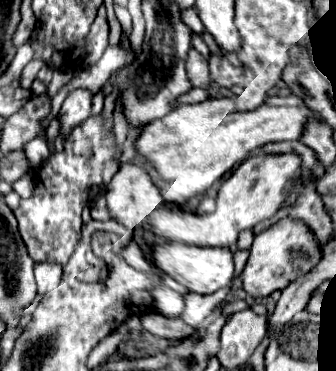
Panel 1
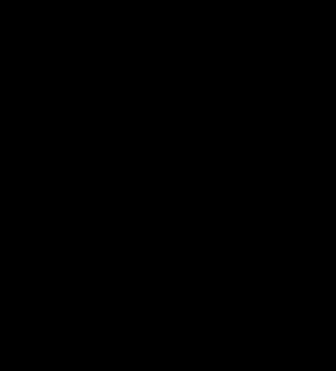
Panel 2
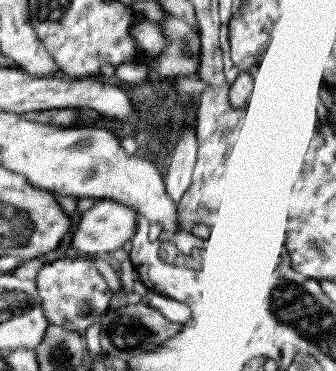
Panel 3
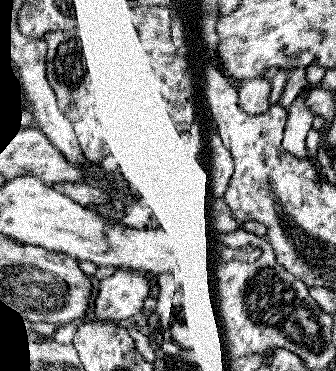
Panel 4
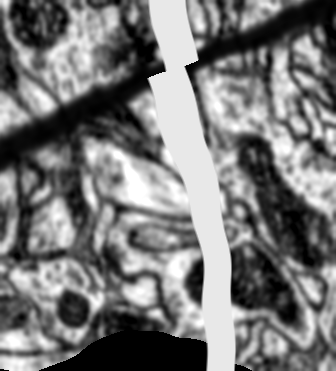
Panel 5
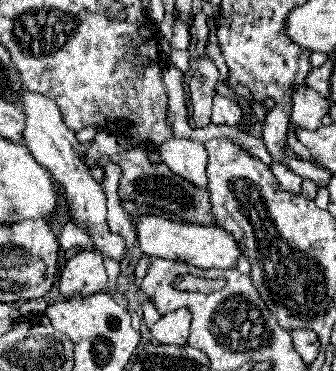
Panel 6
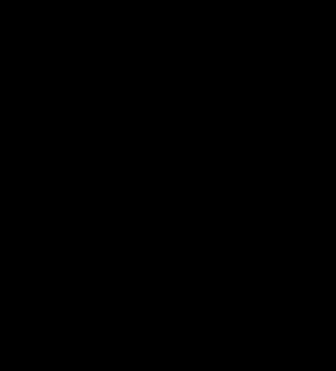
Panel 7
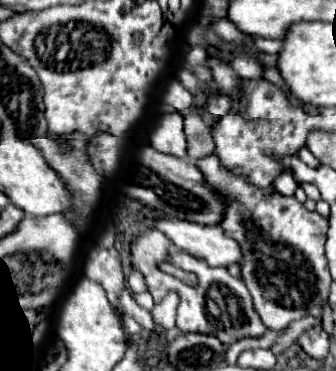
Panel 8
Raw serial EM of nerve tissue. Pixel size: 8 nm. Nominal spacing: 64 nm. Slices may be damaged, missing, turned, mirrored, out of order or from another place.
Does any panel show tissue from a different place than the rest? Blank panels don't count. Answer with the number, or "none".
none

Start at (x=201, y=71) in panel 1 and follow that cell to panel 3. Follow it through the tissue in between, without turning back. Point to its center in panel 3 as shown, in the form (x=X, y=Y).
(x=146, y=33)

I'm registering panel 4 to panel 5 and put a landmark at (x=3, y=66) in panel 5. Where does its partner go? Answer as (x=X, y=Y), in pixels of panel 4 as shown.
(x=41, y=109)

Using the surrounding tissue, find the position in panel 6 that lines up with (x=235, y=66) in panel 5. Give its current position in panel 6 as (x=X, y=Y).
(x=236, y=124)

